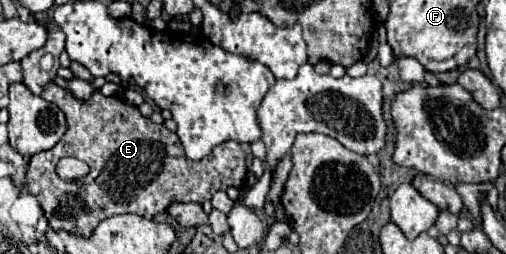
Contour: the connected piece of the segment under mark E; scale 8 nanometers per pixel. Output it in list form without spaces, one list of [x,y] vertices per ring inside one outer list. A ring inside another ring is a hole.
[[[49,83],[41,97],[55,103],[67,117],[67,131],[61,141],[53,149],[33,155],[27,169],[27,187],[55,231],[65,229],[89,237],[95,225],[111,215],[137,213],[151,219],[173,201],[203,203],[217,191],[241,187],[247,177],[245,155],[237,141],[225,141],[217,145],[209,157],[191,161],[185,157],[177,133],[153,123],[149,117],[143,117],[137,107],[117,97],[105,97],[97,91],[89,103],[81,103],[57,83]],[[63,157],[85,161],[91,173],[73,183],[61,181],[55,173],[55,165]]]

